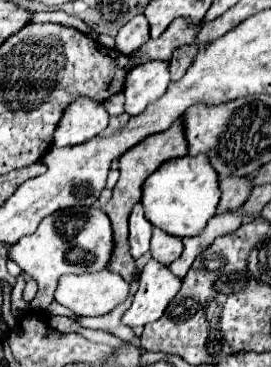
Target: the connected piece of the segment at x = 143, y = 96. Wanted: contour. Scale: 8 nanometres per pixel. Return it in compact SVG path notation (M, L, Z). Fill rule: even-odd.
M154 60L150 64L142 64L134 68L128 74L126 82L126 102L124 102L124 112L130 116L140 114L150 102L158 100L170 84L170 74L168 74L168 62Z

